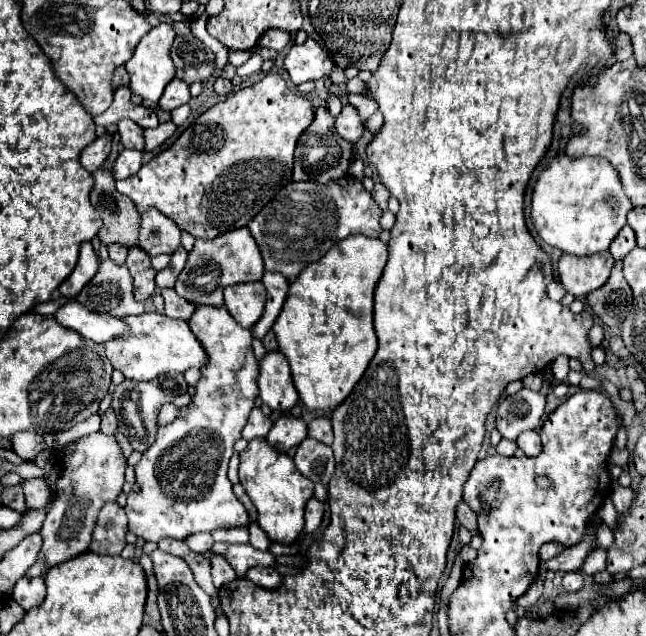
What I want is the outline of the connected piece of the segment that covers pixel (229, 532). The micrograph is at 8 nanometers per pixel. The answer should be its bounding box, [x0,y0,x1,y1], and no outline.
[213,527,249,543]

